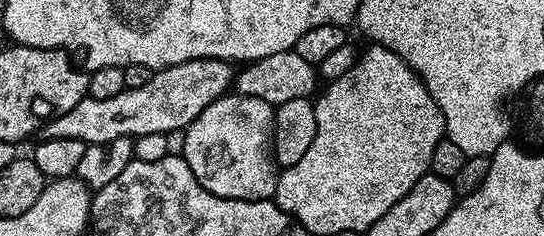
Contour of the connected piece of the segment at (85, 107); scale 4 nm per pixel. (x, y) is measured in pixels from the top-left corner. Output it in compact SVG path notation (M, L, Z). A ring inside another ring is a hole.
M216 58L185 60L185 64L154 71L152 79L141 88L122 90L110 100L82 98L77 108L46 123L41 134L43 138L76 138L86 143L97 143L110 142L118 137L136 139L146 134L169 135L174 130L186 131L190 122L197 120L213 100L223 97L232 86L232 63Z

